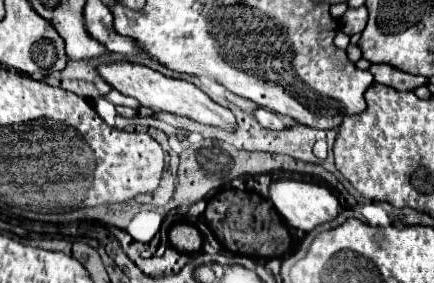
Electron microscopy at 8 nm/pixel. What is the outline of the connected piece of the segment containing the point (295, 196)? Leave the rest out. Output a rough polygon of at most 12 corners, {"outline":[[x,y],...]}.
{"outline":[[296,178],[268,194],[290,226],[312,230],[338,216],[328,188]]}

